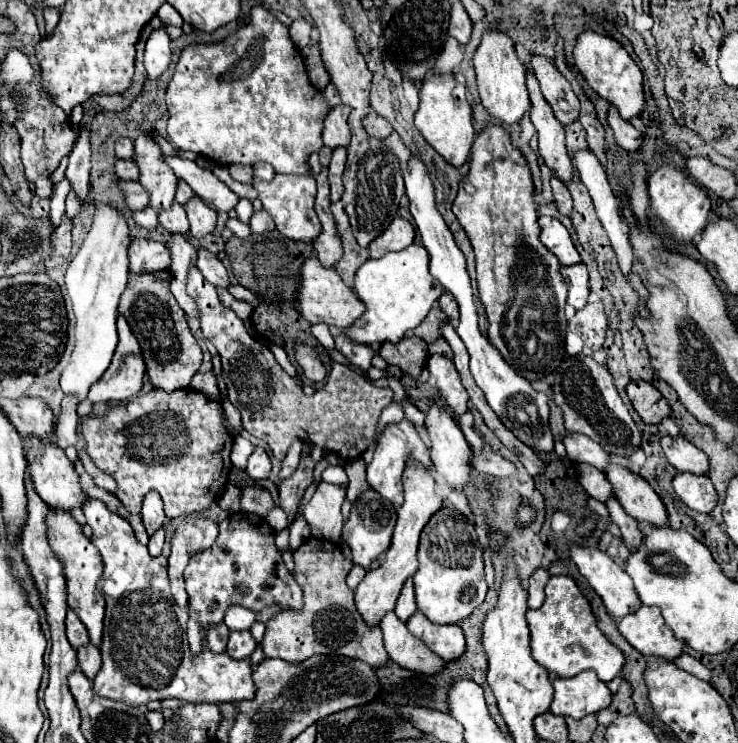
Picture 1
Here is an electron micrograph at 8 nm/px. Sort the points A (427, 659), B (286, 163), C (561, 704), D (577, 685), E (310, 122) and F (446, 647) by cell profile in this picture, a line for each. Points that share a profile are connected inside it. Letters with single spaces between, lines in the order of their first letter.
A
B E
C D
F

